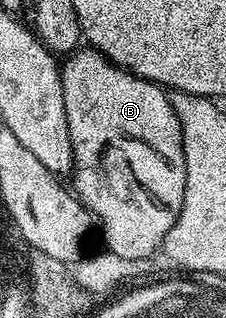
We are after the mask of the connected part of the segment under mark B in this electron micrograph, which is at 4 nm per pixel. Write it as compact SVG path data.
M91 46L81 47L71 53L63 61L60 69L60 81L62 82L62 102L66 102L66 126L70 136L70 146L72 147L72 166L74 177L76 176L75 195L81 204L89 210L95 208L148 208L148 220L112 220L104 228L104 240L107 251L122 255L123 258L149 259L151 252L163 245L166 234L174 226L178 214L182 210L184 201L184 191L186 190L186 158L184 157L184 147L182 146L182 130L178 122L178 114L174 114L174 106L170 106L168 92L161 85L153 84L150 80L144 80L141 76L136 76L132 72L127 72L125 68L119 68L117 64L108 60L101 52L96 51Z

